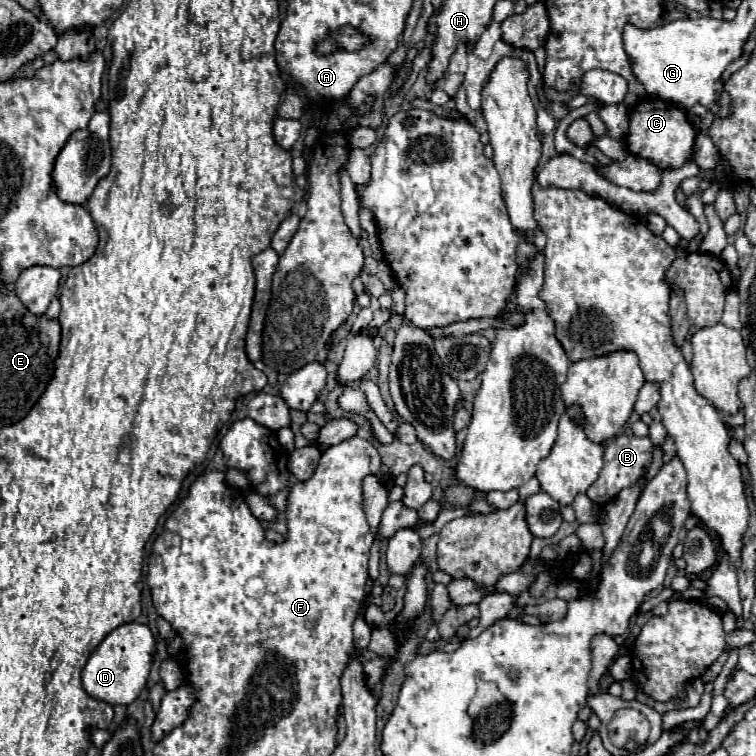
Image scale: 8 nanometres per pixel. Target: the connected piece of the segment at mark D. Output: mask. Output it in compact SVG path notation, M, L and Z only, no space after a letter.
M126 623L106 635L106 639L98 645L98 649L90 655L84 671L82 671L82 687L84 691L108 705L130 705L140 691L146 687L148 673L152 667L154 655L154 637L148 625Z

